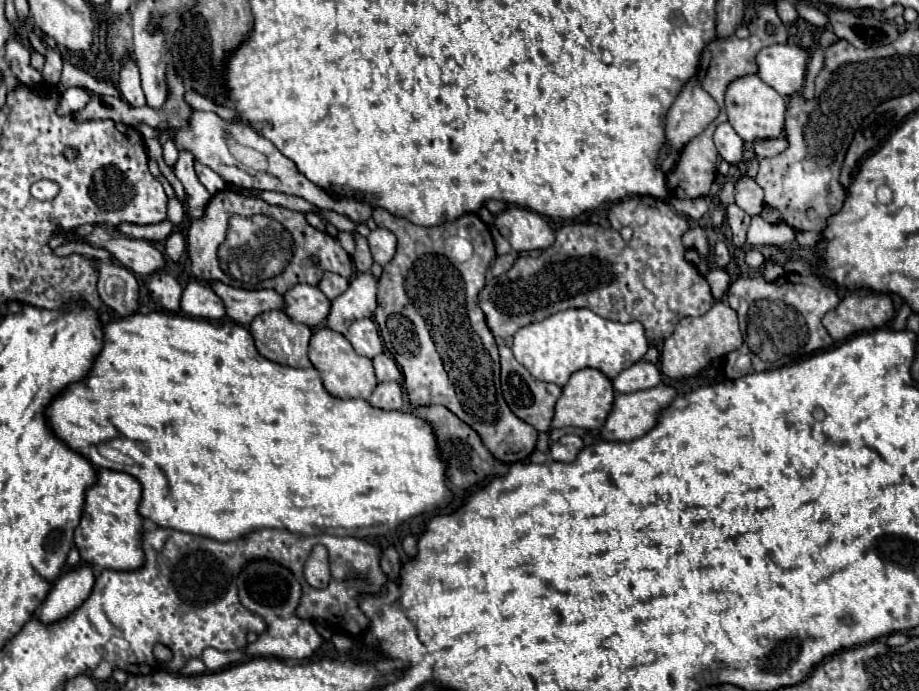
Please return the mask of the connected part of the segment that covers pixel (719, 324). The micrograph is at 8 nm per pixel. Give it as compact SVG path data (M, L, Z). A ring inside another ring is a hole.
M716 302L704 316L698 318L682 318L672 336L664 340L662 352L660 352L660 370L668 378L680 380L686 376L696 376L700 370L704 370L714 358L726 356L728 352L740 348L742 344L742 332L738 326L736 312L726 302Z

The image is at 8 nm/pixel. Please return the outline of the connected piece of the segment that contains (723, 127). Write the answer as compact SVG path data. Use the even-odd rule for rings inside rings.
M728 122L718 124L718 128L714 132L714 144L716 144L722 160L726 160L728 164L738 164L742 160L744 140L734 132L734 128Z

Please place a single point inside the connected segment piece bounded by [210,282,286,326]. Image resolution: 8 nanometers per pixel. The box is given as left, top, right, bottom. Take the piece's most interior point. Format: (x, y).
(243, 306)

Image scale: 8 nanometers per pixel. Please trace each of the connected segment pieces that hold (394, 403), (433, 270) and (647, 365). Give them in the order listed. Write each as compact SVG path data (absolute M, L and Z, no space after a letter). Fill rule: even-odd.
M380 382L368 402L382 410L400 410L404 406L402 388L398 382Z
M374 208L372 218L376 220L378 228L390 230L398 240L396 254L384 266L384 272L378 282L378 308L374 312L374 320L380 326L380 334L386 348L390 350L390 354L394 356L394 360L400 364L404 372L404 388L408 392L410 404L414 408L442 404L480 434L480 438L484 440L484 446L492 452L494 458L506 464L526 460L536 448L538 432L530 424L514 416L502 398L498 346L486 326L486 318L482 310L478 308L478 292L484 288L486 268L490 260L496 258L494 242L486 224L478 218L478 214L464 214L452 222L426 228L426 226L416 226L406 218L394 216L384 208ZM452 234L466 236L472 240L474 256L468 262L452 264L442 254L442 242L444 238Z
M640 360L640 362L632 364L632 368L626 368L624 372L620 372L612 380L612 384L614 384L614 390L622 392L622 394L654 388L660 384L660 370L656 364Z

